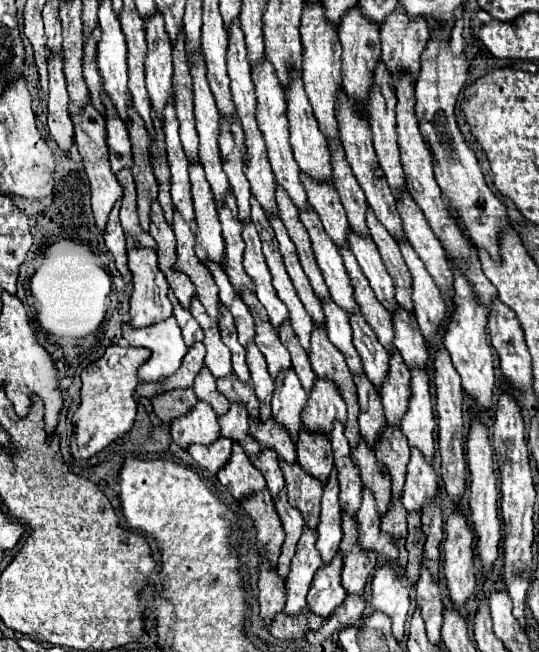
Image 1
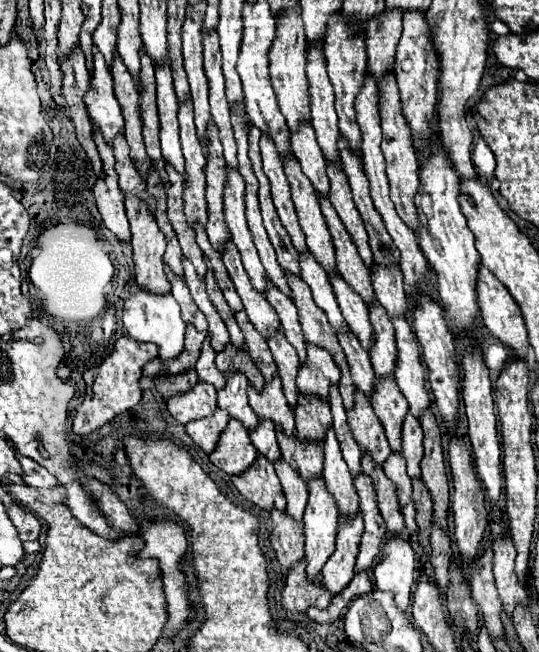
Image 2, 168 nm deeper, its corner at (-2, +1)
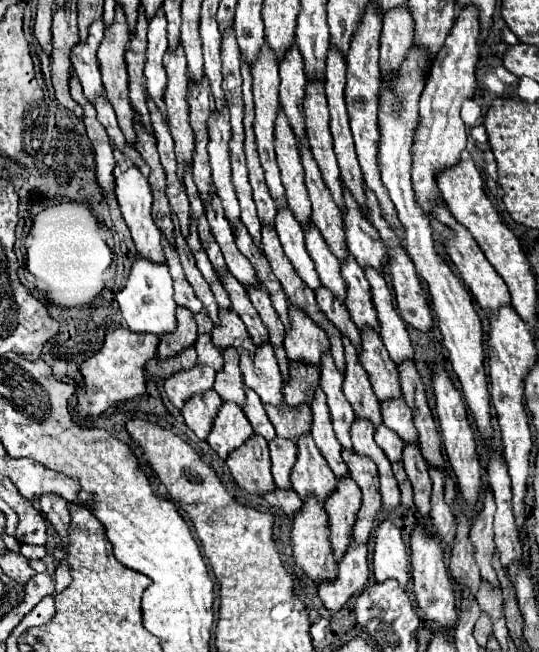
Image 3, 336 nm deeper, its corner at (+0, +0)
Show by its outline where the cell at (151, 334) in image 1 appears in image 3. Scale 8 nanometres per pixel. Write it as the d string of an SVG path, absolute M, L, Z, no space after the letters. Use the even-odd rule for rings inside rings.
M137 256L125 288L117 294L117 302L127 328L133 332L165 336L177 328L177 318L175 318L177 304L173 300L173 280L167 266L159 266Z

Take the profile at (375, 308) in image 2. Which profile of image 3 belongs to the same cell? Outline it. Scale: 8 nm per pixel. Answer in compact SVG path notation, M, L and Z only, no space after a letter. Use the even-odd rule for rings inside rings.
M349 256L341 264L341 274L347 282L345 306L349 308L351 320L357 324L359 330L363 330L365 326L373 326L373 330L377 330L379 334L381 324L377 322L377 312L373 310L373 298L369 294L369 282L363 268L353 260L353 256Z

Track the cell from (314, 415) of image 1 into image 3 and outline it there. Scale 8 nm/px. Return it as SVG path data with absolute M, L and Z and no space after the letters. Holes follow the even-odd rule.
M289 306L289 316L291 330L285 334L287 358L291 362L303 362L319 368L323 354L329 352L329 340L325 332L295 306Z

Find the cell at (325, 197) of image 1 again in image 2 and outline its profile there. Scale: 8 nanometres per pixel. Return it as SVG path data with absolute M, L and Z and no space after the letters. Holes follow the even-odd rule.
M301 123L297 133L291 135L291 151L299 159L303 173L313 181L315 193L329 195L329 177L325 173L325 157L317 145L311 123Z

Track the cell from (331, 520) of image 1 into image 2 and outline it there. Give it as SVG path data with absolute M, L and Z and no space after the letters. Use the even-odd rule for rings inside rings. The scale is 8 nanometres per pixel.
M329 429L325 433L323 453L325 453L323 477L325 477L325 483L327 483L329 491L337 499L341 515L345 515L345 513L355 515L359 511L359 495L357 495L355 485L353 485L353 477L347 469L347 463L341 457L339 441L337 441L333 429Z

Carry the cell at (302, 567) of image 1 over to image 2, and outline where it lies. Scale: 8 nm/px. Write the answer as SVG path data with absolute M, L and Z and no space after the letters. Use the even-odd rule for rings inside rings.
M323 477L309 481L309 501L305 507L305 557L307 577L315 579L335 549L335 529L339 507Z

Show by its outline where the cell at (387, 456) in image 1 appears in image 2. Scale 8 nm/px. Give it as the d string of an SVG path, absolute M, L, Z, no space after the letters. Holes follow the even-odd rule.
M375 377L375 393L371 395L375 415L381 419L387 441L393 451L401 451L401 427L403 417L409 411L407 399L397 387L395 377Z

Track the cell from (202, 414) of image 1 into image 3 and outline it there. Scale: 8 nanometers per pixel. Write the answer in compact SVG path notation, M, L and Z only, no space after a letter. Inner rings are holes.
M195 366L193 370L173 374L173 378L165 380L165 392L171 404L177 410L183 410L185 402L197 394L205 394L213 388L215 370L211 366Z

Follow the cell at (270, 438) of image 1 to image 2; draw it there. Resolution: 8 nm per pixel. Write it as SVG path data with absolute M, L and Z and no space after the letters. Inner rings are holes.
M277 375L269 383L263 385L263 391L257 391L253 385L249 385L247 395L249 395L249 403L259 419L271 417L273 423L287 429L287 433L295 433L293 411L291 411L287 399L283 397L281 379Z

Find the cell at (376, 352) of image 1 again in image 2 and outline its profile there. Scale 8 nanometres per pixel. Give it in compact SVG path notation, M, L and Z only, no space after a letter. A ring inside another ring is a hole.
M327 273L329 275L329 283L335 291L335 299L339 303L339 309L347 321L347 325L351 327L351 331L359 337L361 345L365 349L371 347L371 323L367 321L367 305L361 299L359 293L355 293L339 273Z

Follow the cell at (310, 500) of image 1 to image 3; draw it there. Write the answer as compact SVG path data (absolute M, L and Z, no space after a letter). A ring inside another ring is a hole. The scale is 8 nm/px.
M265 404L265 410L279 438L295 442L297 438L301 438L301 434L311 434L311 408L307 404L299 408L283 406L281 410Z

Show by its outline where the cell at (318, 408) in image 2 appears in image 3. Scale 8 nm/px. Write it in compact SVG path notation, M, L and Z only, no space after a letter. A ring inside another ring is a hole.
M291 362L289 372L291 372L291 378L283 386L285 404L291 408L297 408L301 404L311 404L313 394L319 388L319 370L315 366Z

